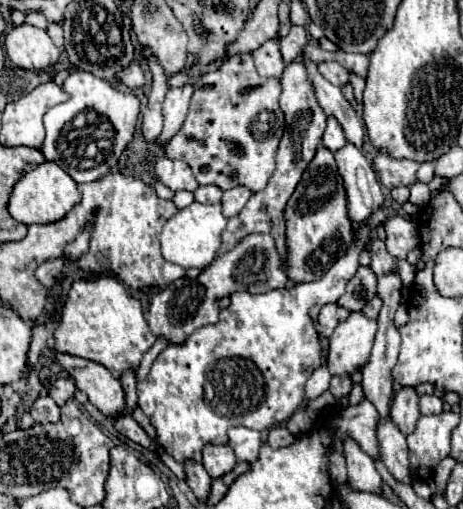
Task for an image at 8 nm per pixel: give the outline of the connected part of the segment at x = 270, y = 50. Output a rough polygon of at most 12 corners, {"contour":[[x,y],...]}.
{"contour":[[277,40],[253,52],[259,76],[281,78],[285,62]]}

